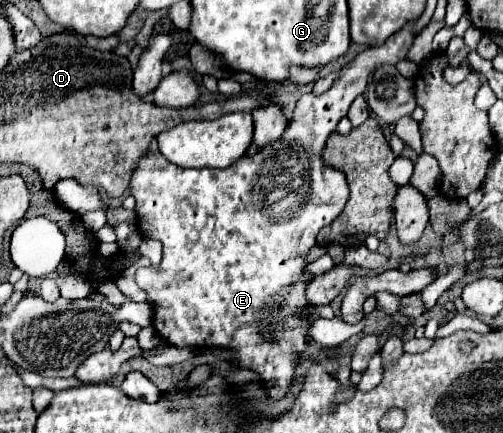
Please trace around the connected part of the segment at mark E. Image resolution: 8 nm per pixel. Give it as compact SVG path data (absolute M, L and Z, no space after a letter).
M417 19L407 21L405 27L391 35L383 45L359 53L347 67L343 67L341 77L327 93L303 95L297 101L285 135L271 143L271 147L265 147L265 151L261 149L253 155L245 155L227 169L181 169L167 161L159 151L141 157L129 185L131 195L137 199L137 225L143 237L163 243L163 261L159 269L137 269L137 283L153 301L153 327L169 345L237 349L235 361L241 367L255 369L259 379L269 387L273 399L287 393L309 327L309 323L303 321L307 315L291 315L295 307L307 307L303 257L315 245L319 229L333 223L349 197L343 173L325 167L321 151L339 119L347 115L349 105L365 91L369 75L381 65L395 65L405 59L417 37L415 25Z

